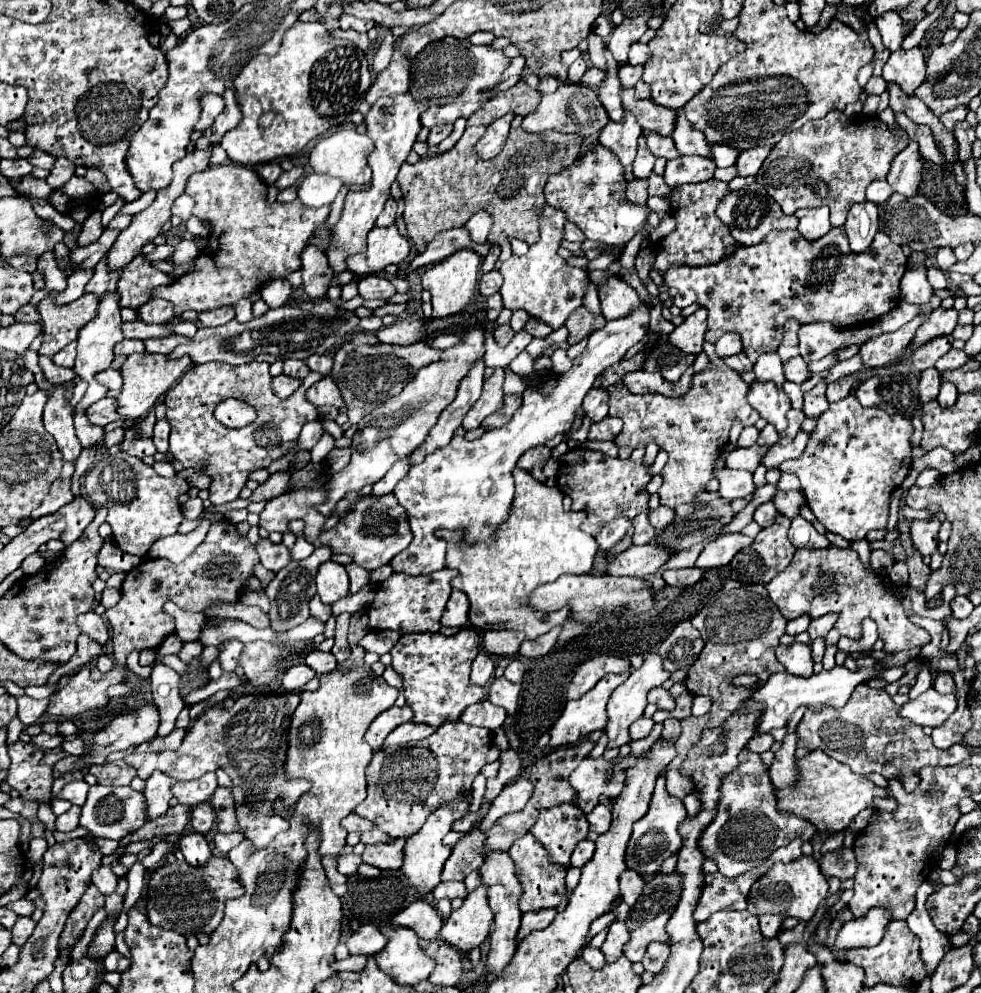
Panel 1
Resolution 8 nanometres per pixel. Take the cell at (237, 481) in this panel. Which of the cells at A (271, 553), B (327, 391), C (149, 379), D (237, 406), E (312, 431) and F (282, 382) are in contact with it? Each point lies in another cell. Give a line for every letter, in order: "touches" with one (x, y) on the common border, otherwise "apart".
A: apart
B: touches (308, 389)
C: touches (176, 381)
D: touches (240, 400)
E: touches (301, 429)
F: touches (280, 395)

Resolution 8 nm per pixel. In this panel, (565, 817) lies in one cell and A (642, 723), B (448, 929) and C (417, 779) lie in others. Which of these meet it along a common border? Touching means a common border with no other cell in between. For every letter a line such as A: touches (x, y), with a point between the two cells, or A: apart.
A: apart
B: apart
C: apart

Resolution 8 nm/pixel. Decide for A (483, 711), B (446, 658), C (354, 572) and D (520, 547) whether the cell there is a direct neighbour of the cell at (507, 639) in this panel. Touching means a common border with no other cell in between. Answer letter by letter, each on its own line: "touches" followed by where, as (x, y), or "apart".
A: apart
B: touches (481, 641)
C: apart
D: touches (507, 628)

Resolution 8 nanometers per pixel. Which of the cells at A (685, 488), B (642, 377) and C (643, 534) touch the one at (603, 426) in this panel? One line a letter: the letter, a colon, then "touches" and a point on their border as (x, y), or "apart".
A: touches (622, 425)
B: apart
C: apart

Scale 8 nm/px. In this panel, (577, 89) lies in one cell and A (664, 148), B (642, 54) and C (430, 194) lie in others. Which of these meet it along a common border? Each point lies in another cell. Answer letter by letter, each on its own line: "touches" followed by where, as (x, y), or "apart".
A: apart
B: apart
C: touches (550, 129)

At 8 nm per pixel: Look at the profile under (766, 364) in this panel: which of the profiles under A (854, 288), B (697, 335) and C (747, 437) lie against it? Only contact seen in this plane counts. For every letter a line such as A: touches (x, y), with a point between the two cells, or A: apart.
A: touches (764, 354)
B: apart
C: apart

